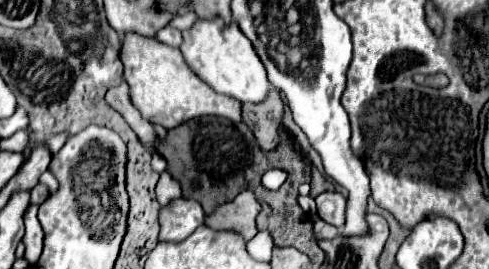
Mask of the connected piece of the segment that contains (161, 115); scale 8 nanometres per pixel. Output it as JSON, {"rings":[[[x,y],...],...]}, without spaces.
{"rings":[[[126,35],[122,47],[122,63],[124,79],[130,85],[130,97],[134,107],[142,113],[144,119],[152,121],[154,125],[174,129],[202,115],[226,117],[234,123],[242,121],[242,103],[232,97],[218,95],[208,83],[198,79],[198,75],[194,75],[194,71],[190,71],[190,67],[182,59],[180,49],[170,49],[156,39]]]}

